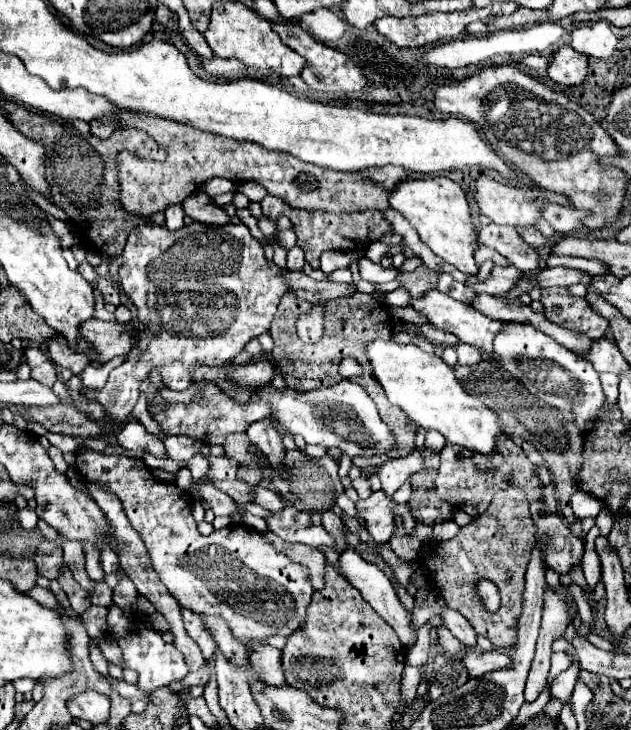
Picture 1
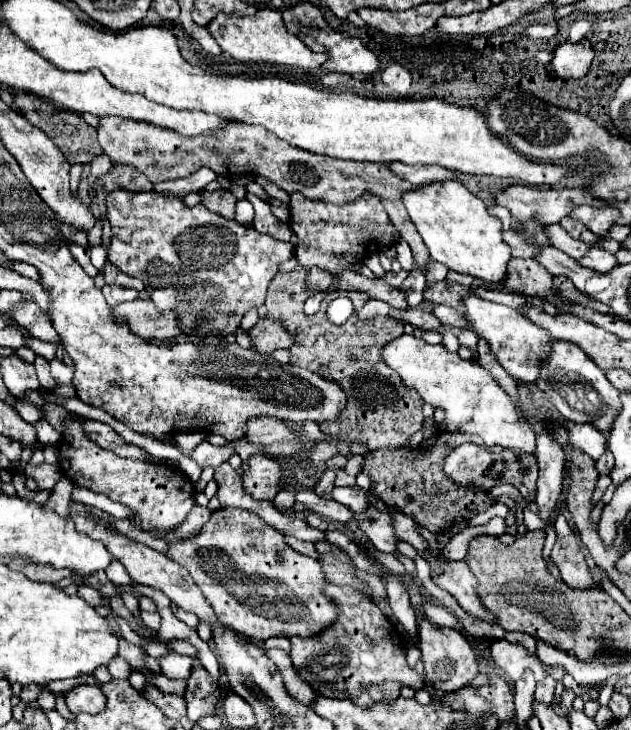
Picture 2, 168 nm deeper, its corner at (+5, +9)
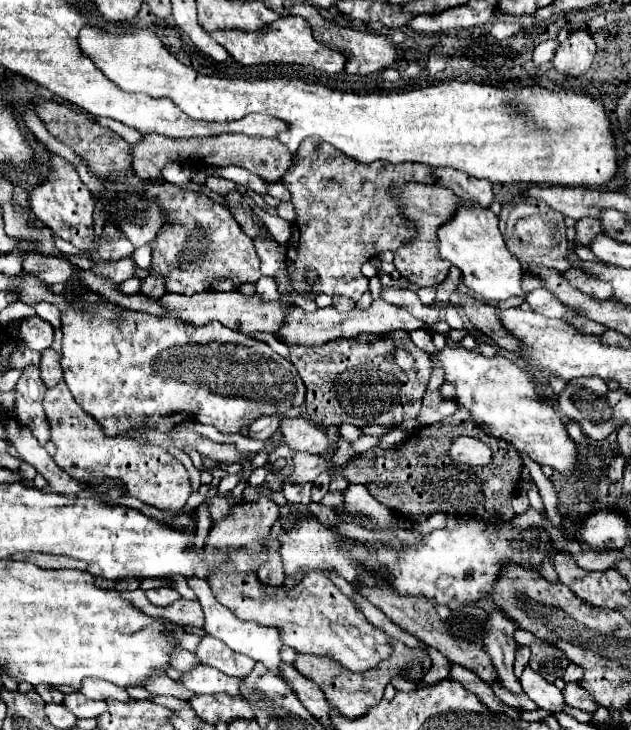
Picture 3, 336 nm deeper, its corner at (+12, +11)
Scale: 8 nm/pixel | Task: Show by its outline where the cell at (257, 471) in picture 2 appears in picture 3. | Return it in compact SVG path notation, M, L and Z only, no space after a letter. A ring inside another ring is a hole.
M296 452L292 456L294 472L290 474L290 482L314 482L322 472L328 472L332 468L330 458L326 456L314 456L308 452Z

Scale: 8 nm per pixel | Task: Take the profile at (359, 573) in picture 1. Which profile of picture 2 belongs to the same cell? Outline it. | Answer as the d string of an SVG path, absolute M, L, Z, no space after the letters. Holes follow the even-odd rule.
M421 618L419 620L419 650L421 650L421 660L425 666L427 680L433 682L435 686L441 686L439 690L443 690L443 692L471 686L475 674L479 672L475 652L471 650L467 638L455 628L435 626L427 618Z

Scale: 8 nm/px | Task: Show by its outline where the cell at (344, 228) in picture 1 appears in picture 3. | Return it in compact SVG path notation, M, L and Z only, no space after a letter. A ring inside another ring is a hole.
M320 138L304 140L296 150L292 170L282 178L282 184L292 192L296 208L296 224L292 224L294 244L288 248L288 272L294 286L300 292L314 290L358 302L368 292L360 266L384 250L396 252L416 236L414 222L402 214L398 200L392 196L392 190L406 182L436 184L436 176L426 164L360 164ZM308 270L318 272L316 284L308 286Z

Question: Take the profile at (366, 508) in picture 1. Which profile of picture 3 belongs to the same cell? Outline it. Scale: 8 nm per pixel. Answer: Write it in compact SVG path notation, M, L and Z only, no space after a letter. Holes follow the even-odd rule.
M490 612L490 620L486 624L486 638L484 638L484 648L490 654L500 682L504 688L512 690L514 694L520 694L520 682L514 676L512 664L514 664L514 654L516 654L516 642L514 642L514 630L516 626L506 620L498 612Z

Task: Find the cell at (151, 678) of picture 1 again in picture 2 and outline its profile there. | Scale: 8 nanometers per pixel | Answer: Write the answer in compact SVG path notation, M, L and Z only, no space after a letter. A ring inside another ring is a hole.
M175 652L163 654L157 658L159 666L161 666L161 674L173 680L187 680L191 674L191 658L189 656L181 656Z

